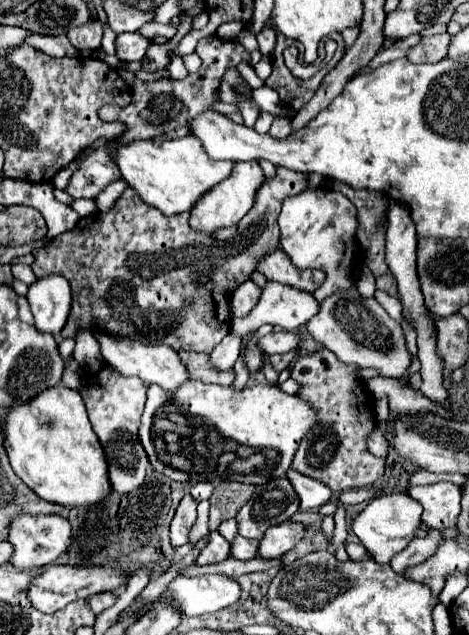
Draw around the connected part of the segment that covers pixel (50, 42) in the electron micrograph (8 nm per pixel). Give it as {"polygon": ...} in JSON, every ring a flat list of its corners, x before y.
{"polygon":[[31,34,31,38,27,38,27,44,49,54,55,58,63,58,63,56,75,56,77,50,71,46,71,42,67,40,65,34,61,36,43,36,43,34]]}

